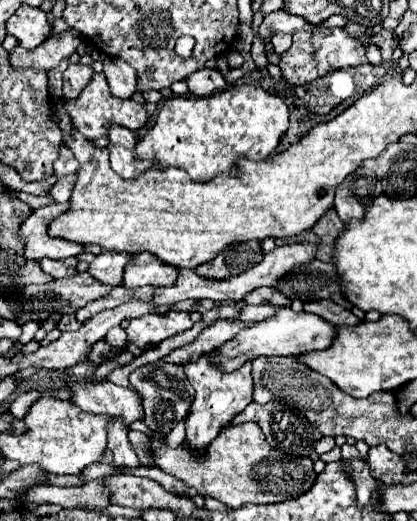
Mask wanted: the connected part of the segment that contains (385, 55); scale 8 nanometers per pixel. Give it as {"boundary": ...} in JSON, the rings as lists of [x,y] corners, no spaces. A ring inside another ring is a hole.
{"boundary":[[[382,29],[378,35],[370,37],[370,41],[376,43],[382,49],[382,59],[384,61],[388,61],[392,57],[394,49],[398,47],[398,39],[394,37],[394,31],[390,31],[390,29]]]}

